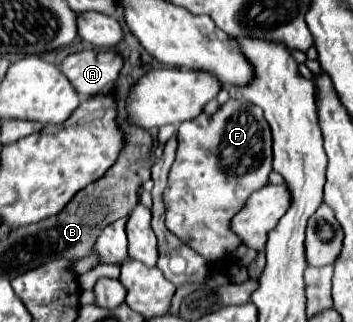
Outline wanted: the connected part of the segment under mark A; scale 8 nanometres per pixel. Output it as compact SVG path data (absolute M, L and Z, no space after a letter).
M79 51L63 59L61 71L71 81L81 99L105 95L123 67L123 59L113 51Z

